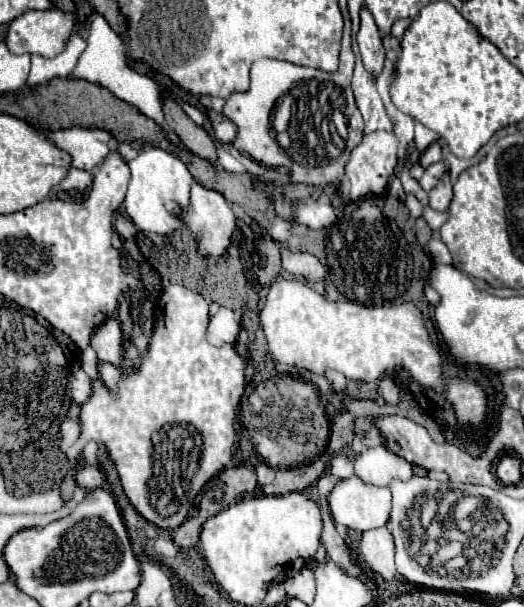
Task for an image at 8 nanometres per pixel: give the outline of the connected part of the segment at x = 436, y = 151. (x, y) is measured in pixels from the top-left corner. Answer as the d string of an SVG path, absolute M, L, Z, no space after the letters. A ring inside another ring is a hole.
M430 144L430 146L424 150L424 154L422 154L422 158L420 158L420 164L422 164L424 168L428 168L430 164L434 164L434 162L438 162L438 160L442 160L442 146L440 146L440 144Z

